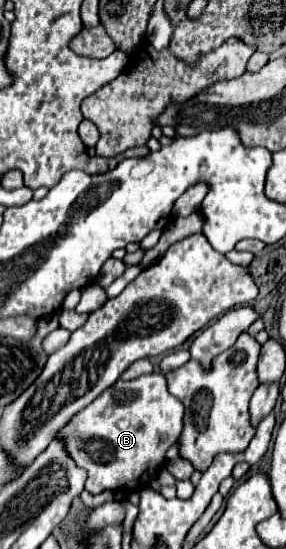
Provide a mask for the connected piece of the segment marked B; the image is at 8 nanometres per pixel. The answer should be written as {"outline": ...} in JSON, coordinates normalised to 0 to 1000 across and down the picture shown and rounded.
{"outline":[[[531,678],[448,696],[413,692],[399,707],[378,707],[371,714],[357,714],[357,721],[343,721],[343,729],[287,743],[287,750],[266,750],[252,765],[196,791],[196,798],[217,801],[224,820],[266,842],[266,849],[308,860],[294,889],[315,900],[350,900],[364,893],[385,893],[385,896],[497,893],[517,885],[517,878],[545,874],[552,845],[573,842],[580,820],[629,794],[636,758],[643,758],[643,740],[622,725],[594,721],[580,707],[580,689],[566,681]]]}

